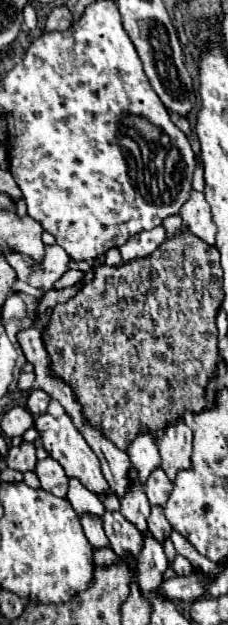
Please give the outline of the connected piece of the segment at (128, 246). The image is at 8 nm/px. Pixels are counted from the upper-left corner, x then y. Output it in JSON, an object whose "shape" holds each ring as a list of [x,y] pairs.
{"shape":[[[163,225],[151,229],[151,231],[143,231],[135,237],[131,237],[125,245],[121,245],[121,259],[127,263],[131,259],[137,257],[147,257],[151,255],[159,245],[163,245],[163,241],[167,241],[167,231]]]}

